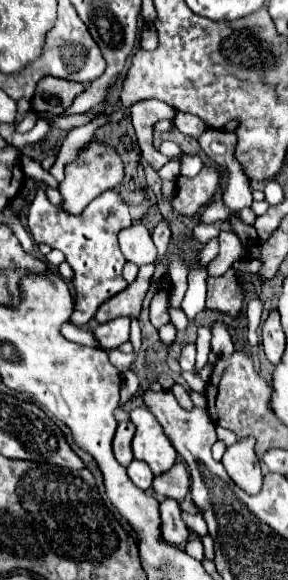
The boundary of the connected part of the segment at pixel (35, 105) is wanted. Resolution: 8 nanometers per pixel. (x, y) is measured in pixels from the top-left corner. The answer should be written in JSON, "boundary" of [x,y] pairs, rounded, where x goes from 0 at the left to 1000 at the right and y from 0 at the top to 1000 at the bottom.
{"boundary":[[[160,131],[132,141],[118,169],[111,169],[111,190],[139,193],[174,193],[174,197],[208,197],[243,176],[292,155],[278,141],[243,141],[243,138],[208,138],[188,131]]]}

